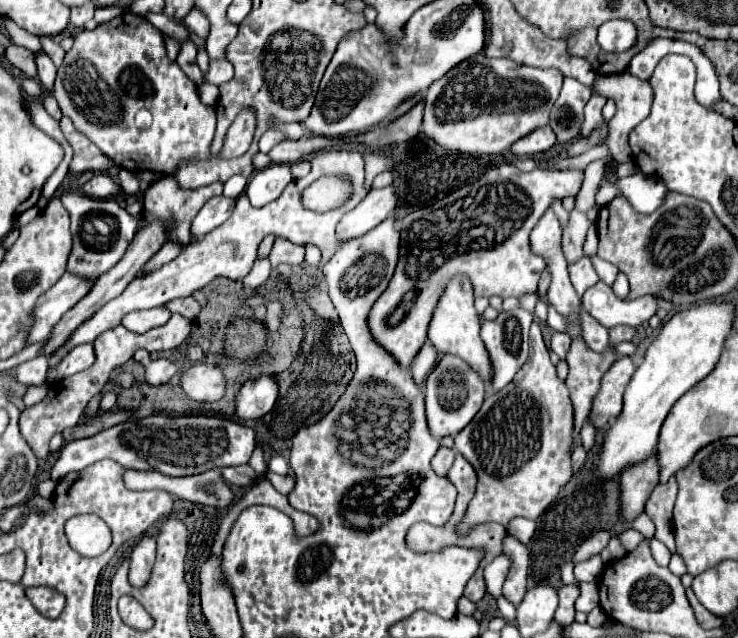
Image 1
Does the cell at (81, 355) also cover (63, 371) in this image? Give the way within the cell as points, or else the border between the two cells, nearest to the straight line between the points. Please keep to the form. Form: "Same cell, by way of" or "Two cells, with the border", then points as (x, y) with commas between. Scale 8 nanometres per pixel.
Same cell, by way of (64, 364)

